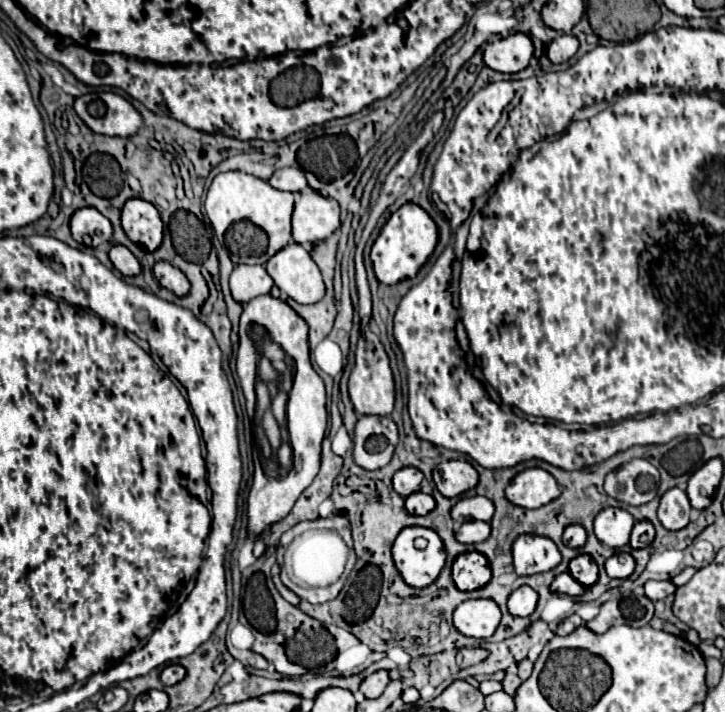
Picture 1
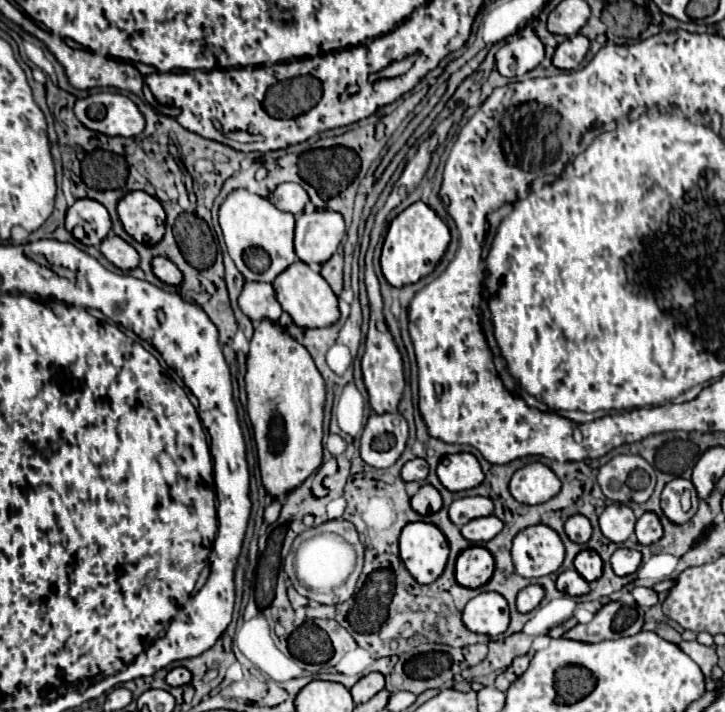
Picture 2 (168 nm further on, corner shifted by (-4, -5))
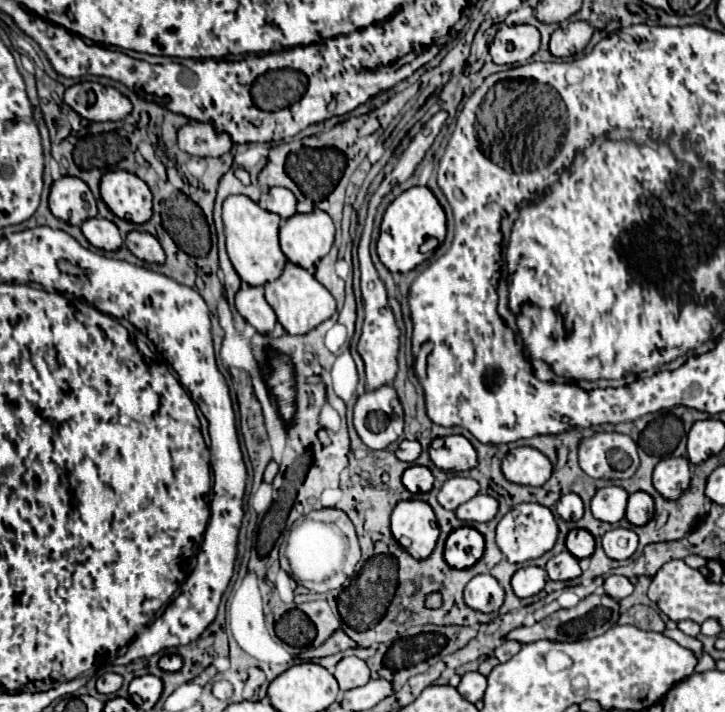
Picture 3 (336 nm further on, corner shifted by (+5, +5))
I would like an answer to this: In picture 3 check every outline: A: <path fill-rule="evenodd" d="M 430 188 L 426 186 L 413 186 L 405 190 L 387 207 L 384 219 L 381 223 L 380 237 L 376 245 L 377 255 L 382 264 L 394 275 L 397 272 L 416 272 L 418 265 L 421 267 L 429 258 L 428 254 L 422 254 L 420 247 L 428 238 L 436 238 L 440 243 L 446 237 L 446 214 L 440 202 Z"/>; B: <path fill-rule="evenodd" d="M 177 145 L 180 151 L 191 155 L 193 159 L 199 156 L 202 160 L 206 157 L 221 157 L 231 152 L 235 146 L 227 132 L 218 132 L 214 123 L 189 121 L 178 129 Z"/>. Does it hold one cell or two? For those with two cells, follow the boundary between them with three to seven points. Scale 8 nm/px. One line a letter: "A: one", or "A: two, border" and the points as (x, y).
A: one
B: one

